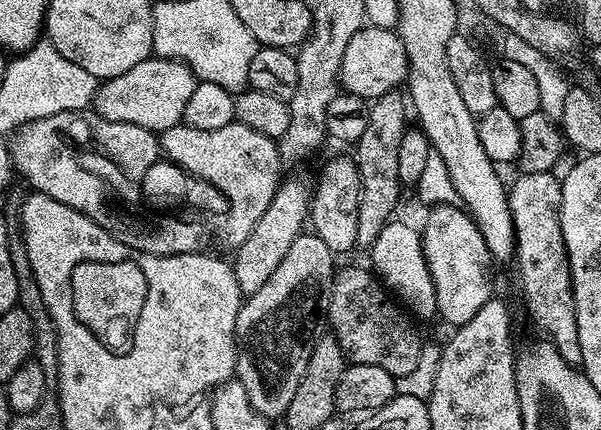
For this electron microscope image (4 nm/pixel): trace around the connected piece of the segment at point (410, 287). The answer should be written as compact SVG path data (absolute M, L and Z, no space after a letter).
M400 218L389 220L386 226L382 226L382 234L378 234L378 238L372 244L370 255L372 255L371 267L375 275L413 317L421 316L422 319L428 320L432 315L433 317L437 315L434 278L430 276L424 242L417 229L415 232L410 225L403 224Z

